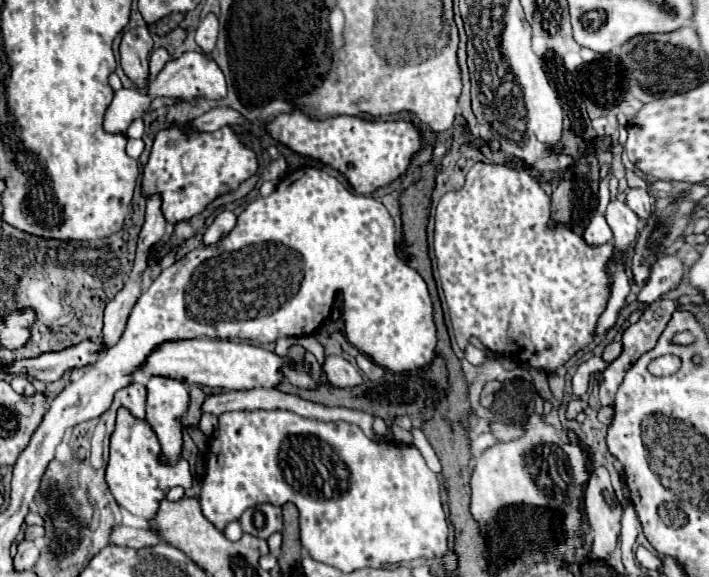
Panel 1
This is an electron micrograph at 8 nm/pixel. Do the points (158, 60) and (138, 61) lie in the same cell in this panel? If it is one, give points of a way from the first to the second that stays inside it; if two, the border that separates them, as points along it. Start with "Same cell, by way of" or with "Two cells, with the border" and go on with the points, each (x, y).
Two cells, with the border (148, 84), (147, 77), (149, 72), (149, 57), (151, 57), (151, 53), (153, 53), (154, 48)

